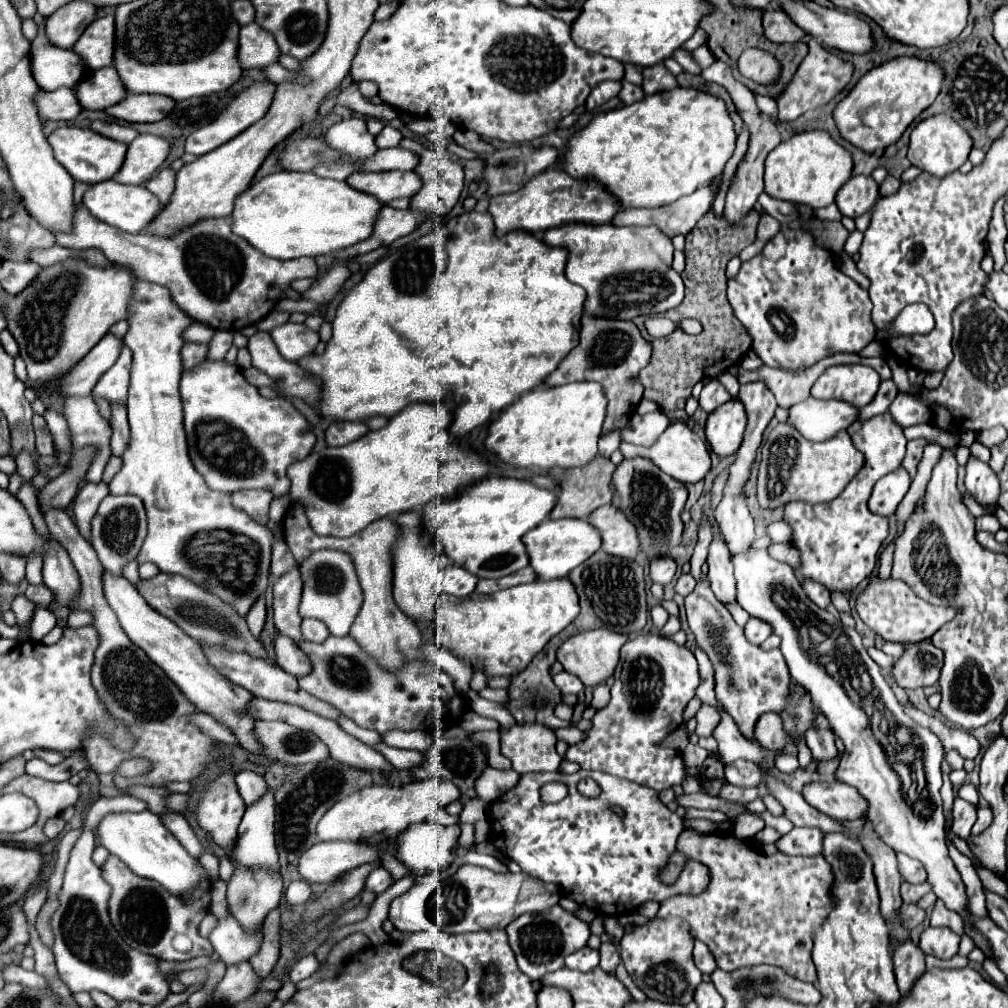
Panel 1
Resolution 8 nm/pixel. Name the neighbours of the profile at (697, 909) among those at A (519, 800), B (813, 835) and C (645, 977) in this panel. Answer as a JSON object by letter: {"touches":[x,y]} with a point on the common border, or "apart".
{"A":{"touches":[693,894]},"B":{"touches":[798,855]},"C":{"touches":[679,918]}}

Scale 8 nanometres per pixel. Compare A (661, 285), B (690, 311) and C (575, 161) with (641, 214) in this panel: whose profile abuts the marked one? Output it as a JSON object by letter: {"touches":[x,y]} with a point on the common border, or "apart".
{"A":{"touches":[641,226]},"B":{"touches":[698,220]},"C":{"touches":[666,204]}}

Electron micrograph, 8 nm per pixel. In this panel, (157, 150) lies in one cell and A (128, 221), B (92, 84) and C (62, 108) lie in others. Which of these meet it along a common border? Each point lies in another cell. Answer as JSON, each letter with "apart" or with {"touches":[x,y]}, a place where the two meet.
{"A":{"touches":[127,184]},"B":"apart","C":"apart"}

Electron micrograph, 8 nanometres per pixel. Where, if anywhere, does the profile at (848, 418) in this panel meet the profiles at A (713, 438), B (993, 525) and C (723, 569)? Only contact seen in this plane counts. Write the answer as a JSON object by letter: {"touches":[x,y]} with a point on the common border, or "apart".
{"A":"apart","B":"apart","C":"apart"}

